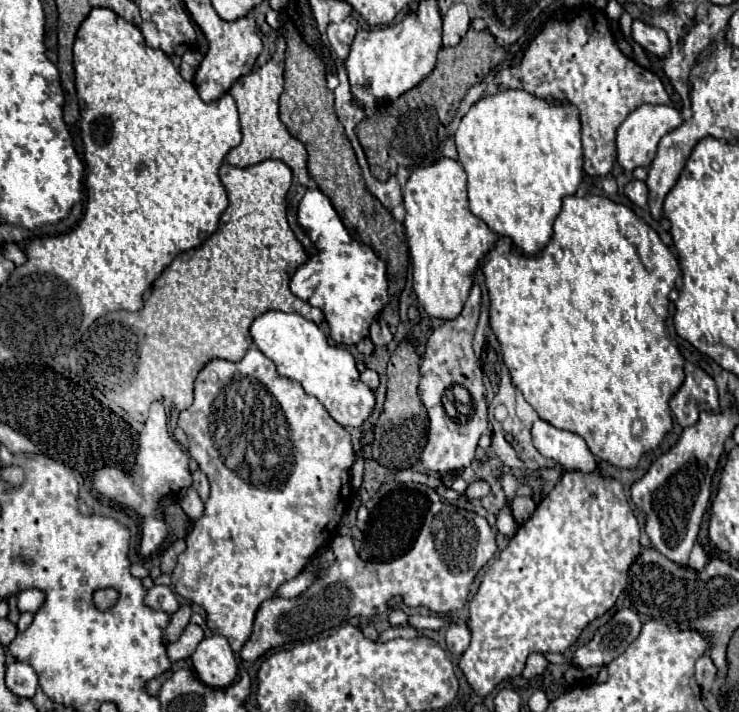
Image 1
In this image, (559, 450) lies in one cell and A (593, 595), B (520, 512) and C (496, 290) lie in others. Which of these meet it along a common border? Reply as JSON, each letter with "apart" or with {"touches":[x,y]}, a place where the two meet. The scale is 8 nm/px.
{"A":{"touches":[584,472]},"B":"apart","C":{"touches":[577,434]}}

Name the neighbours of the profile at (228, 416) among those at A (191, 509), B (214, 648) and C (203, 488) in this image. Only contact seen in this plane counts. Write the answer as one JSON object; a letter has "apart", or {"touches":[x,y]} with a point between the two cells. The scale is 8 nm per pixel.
{"A":{"touches":[202,514]},"B":{"touches":[228,643]},"C":{"touches":[208,482]}}

